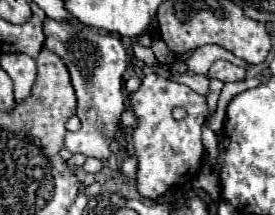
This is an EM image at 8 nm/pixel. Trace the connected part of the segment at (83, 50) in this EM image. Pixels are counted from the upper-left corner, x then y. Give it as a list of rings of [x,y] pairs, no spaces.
[[[45,19],[45,47],[57,53],[69,73],[77,93],[77,117],[81,119],[81,131],[65,133],[65,149],[71,153],[83,153],[91,157],[109,157],[111,141],[121,121],[125,109],[125,91],[123,91],[123,71],[127,67],[127,55],[121,41],[115,35],[105,35],[99,31],[87,31],[73,27],[63,21]]]

